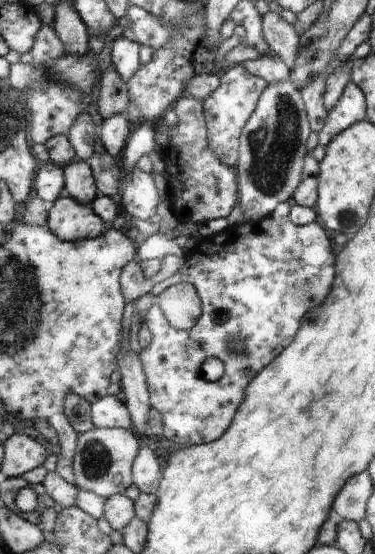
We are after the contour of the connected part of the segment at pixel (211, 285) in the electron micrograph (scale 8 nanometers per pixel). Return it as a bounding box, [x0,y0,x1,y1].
[140,203,334,447]

